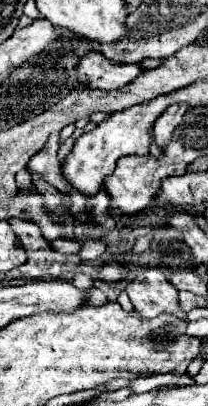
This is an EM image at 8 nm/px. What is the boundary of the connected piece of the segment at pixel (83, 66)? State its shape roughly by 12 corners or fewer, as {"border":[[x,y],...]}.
{"border":[[100,51],[78,59],[78,83],[114,91],[140,75],[136,63],[106,63]]}

